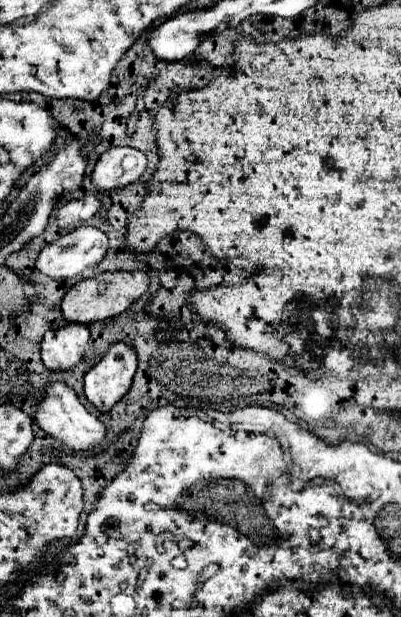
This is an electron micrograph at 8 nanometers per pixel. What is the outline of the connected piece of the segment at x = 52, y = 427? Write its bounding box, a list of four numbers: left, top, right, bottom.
[36,382,106,452]

